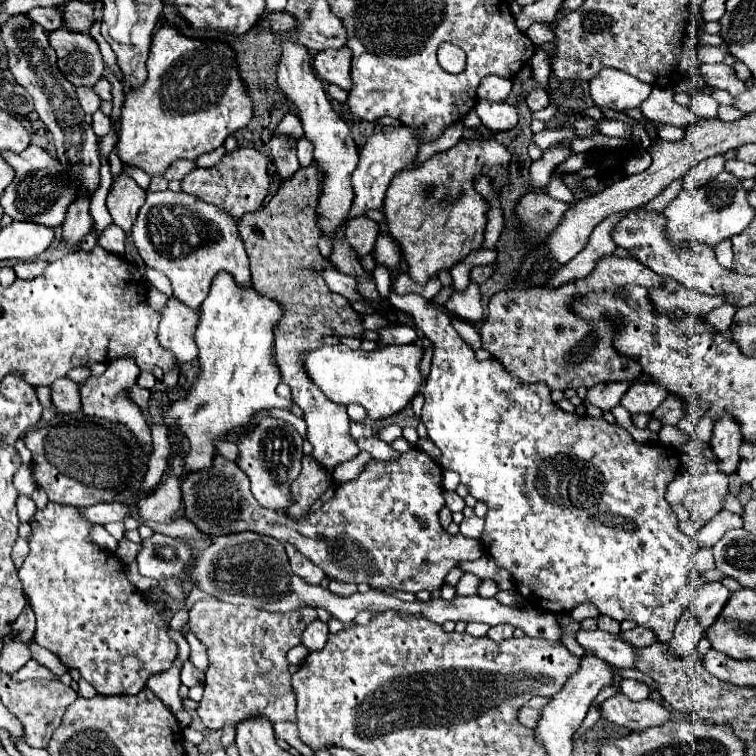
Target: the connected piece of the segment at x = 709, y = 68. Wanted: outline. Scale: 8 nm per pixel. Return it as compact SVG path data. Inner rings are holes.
M702 63L700 65L700 75L704 77L704 81L712 87L720 87L724 91L728 91L730 95L738 95L746 89L746 83L742 79L736 77L734 67L726 65L726 63Z

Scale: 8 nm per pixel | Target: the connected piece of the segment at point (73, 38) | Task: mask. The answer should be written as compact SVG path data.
M66 27L50 33L50 45L58 55L58 69L76 87L92 87L104 73L104 61L98 43L80 31Z

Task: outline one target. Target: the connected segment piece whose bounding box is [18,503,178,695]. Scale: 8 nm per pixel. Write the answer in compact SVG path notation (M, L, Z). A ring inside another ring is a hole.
M48 503L32 515L32 537L28 541L30 553L18 575L36 615L34 641L54 653L64 667L76 669L98 693L136 695L144 689L150 675L166 671L178 655L178 645L168 635L172 613L168 607L158 609L128 581L118 557L90 539L92 525L94 523L86 521L76 507L64 507L58 503Z

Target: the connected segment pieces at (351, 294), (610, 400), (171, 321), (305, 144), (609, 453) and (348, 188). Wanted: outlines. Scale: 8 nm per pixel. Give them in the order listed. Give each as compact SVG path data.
M326 269L322 273L326 285L334 291L334 293L340 293L342 297L346 297L348 301L366 301L360 293L358 293L358 283L356 283L356 277L350 277L346 273L338 273L336 269Z
M620 381L620 383L598 383L594 387L588 389L586 395L586 403L600 407L602 411L610 411L612 407L620 405L624 393L628 391L630 383L628 381Z
M176 297L166 301L162 311L158 341L162 347L174 351L178 363L188 363L198 357L198 347L194 343L194 333L198 329L202 313L200 309L190 309L182 305Z
M304 137L298 141L298 159L300 159L300 165L312 163L312 145Z
M390 291L388 301L390 301L392 307L412 315L418 329L434 345L434 357L432 357L430 375L428 375L428 381L426 381L426 385L422 389L422 395L424 395L422 423L430 431L430 439L442 451L444 469L456 471L460 475L460 483L464 483L468 487L470 495L474 495L478 501L484 501L488 505L482 543L484 543L484 549L488 551L488 555L496 561L496 565L506 569L514 577L516 591L532 607L546 609L546 611L552 611L552 613L572 611L576 605L586 603L586 601L596 603L596 607L598 607L598 611L602 615L608 615L608 617L612 617L616 621L624 621L624 619L634 621L640 627L652 629L660 643L670 641L670 637L674 635L674 627L678 623L678 617L694 601L696 587L692 585L692 581L696 577L696 571L694 571L692 557L694 557L694 553L698 549L696 537L690 537L690 535L680 531L676 513L670 509L670 505L666 501L666 487L674 479L674 475L676 475L676 471L680 467L678 451L674 447L662 445L662 443L658 443L658 445L642 445L642 443L634 441L634 437L626 429L622 429L618 425L610 425L606 419L592 419L588 415L584 415L584 417L570 415L570 413L562 411L552 401L550 389L548 389L546 383L538 381L534 385L526 385L524 381L518 381L518 377L514 377L512 373L506 373L506 369L502 369L502 363L498 359L494 359L494 357L488 359L488 361L476 361L474 351L460 339L460 335L450 325L450 317L444 315L442 311L434 309L424 297L418 297L418 295L412 295L412 293L398 295L398 293Z
M282 9L282 11L266 11L262 19L268 21L272 33L278 37L282 45L282 61L278 63L278 85L300 109L304 137L314 143L314 159L318 161L320 169L326 173L322 181L322 197L318 203L318 225L324 235L330 235L348 217L348 211L354 199L350 175L358 165L358 149L352 141L348 125L336 113L332 113L324 85L312 69L310 51L306 51L306 45L298 45L294 37L290 37L290 33L294 33L294 17L290 17Z

